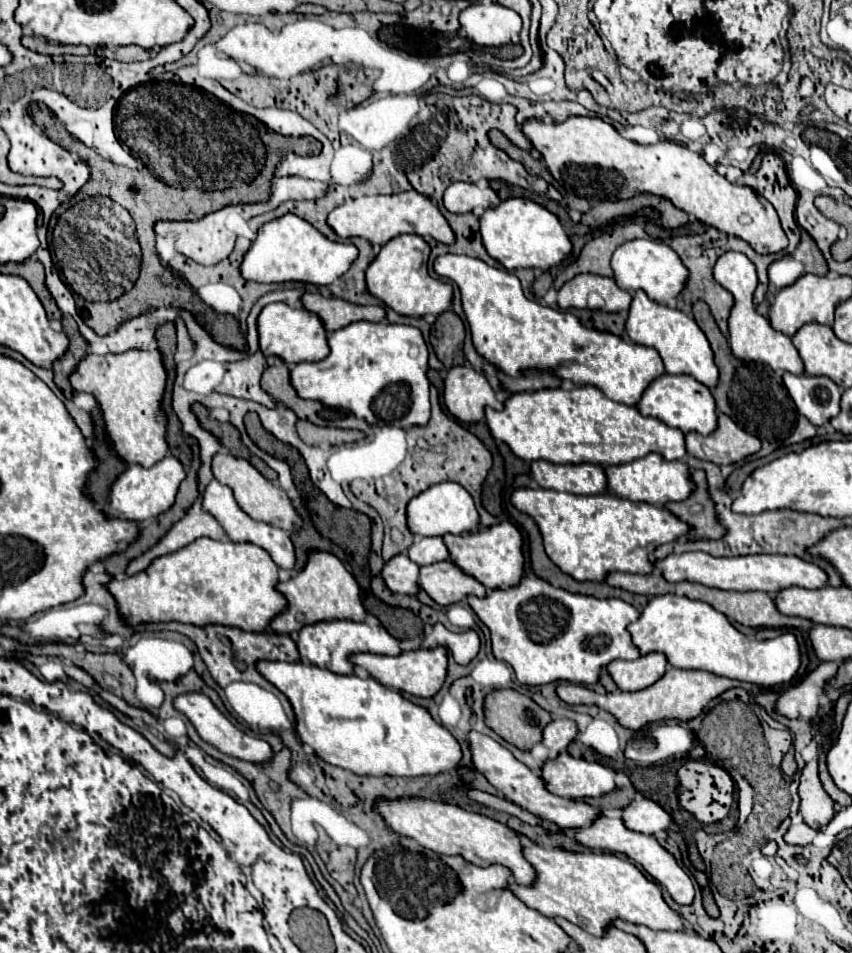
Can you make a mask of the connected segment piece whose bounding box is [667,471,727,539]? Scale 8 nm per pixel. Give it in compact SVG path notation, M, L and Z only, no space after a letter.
M693 471L693 481L697 489L691 493L691 497L679 503L669 503L667 509L691 525L691 537L721 539L727 531L723 531L721 523L717 525L715 503L711 503L711 495L707 491L705 471Z

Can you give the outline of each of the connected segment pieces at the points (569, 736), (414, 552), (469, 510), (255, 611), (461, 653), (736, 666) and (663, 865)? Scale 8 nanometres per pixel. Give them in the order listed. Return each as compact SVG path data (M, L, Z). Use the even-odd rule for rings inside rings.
M553 719L543 731L543 745L549 749L549 757L555 759L577 737L577 723L571 719Z
M421 537L417 543L409 547L407 555L421 567L449 559L449 551L443 543L443 537Z
M439 483L409 501L407 525L415 535L461 535L479 527L479 513L467 489L463 489L459 483Z
M201 537L171 555L155 559L147 571L127 579L113 579L107 587L117 599L121 615L133 625L143 621L181 621L193 623L197 627L225 625L239 627L243 631L269 631L267 623L271 623L271 619L275 619L275 615L287 607L287 599L283 599L283 593L277 591L277 583L279 567L265 549L253 543L235 543L231 539L215 541Z
M437 623L433 627L433 631L421 639L421 649L431 649L437 645L447 647L459 665L467 665L469 661L473 661L477 657L481 641L473 629L463 631L463 633L453 633L449 629L445 629L441 623Z
M653 597L643 609L641 617L627 629L643 655L653 651L665 653L669 663L679 669L701 669L721 677L773 687L789 683L801 667L801 649L793 633L785 633L769 641L749 639L737 631L723 613L689 597Z
M601 813L597 817L597 821L587 827L587 829L573 829L571 831L575 835L575 841L579 841L581 845L589 847L589 849L597 849L597 851L611 851L611 853L623 853L629 859L633 859L635 863L643 865L643 869L661 885L669 891L669 895L673 897L673 901L677 901L679 905L691 905L695 899L695 887L691 877L679 867L679 863L675 861L675 857L657 843L655 837L651 835L643 835L637 831L631 831L625 827L621 813L617 815L609 815L609 813Z

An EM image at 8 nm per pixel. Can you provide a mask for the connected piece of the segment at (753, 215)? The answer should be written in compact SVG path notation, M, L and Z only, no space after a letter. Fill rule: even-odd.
M569 117L563 123L527 119L523 133L543 155L557 183L591 205L601 201L631 199L637 193L653 193L669 199L677 209L695 215L705 225L747 241L757 253L779 253L787 247L787 235L775 207L751 187L729 183L699 153L675 141L639 145L621 137L599 117Z

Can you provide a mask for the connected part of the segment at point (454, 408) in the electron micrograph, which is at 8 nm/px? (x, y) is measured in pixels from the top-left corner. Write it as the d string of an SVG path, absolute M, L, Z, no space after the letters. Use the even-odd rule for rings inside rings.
M469 365L449 369L445 379L445 405L453 417L463 423L477 423L485 419L485 407L503 409L485 375Z

